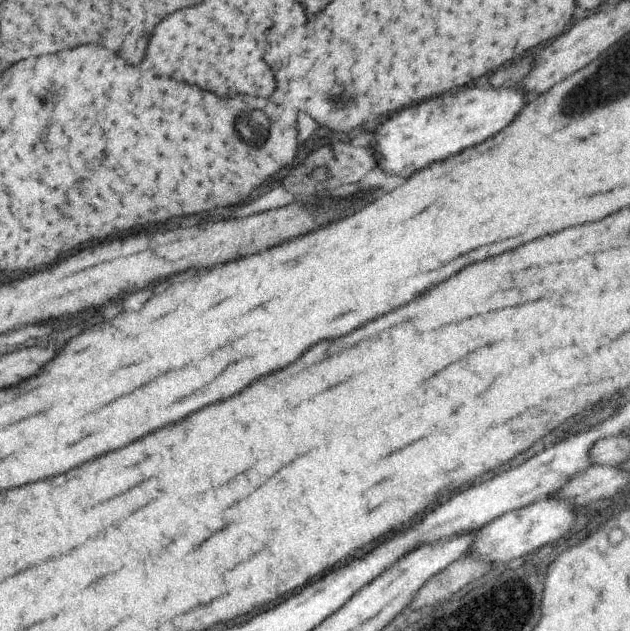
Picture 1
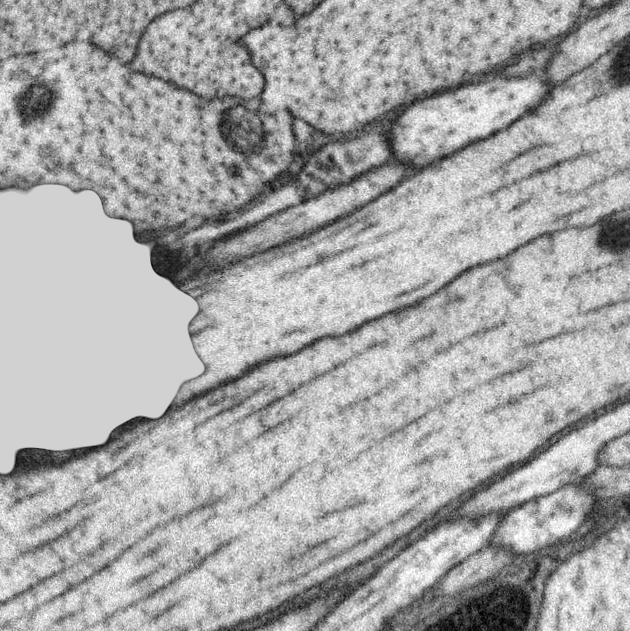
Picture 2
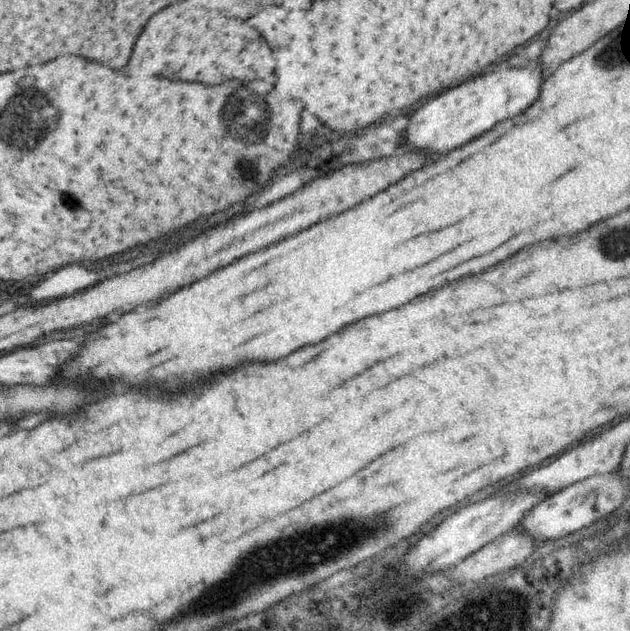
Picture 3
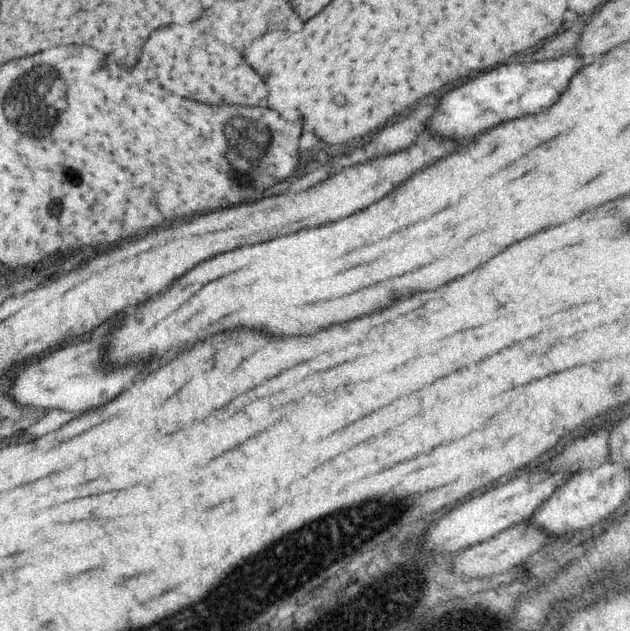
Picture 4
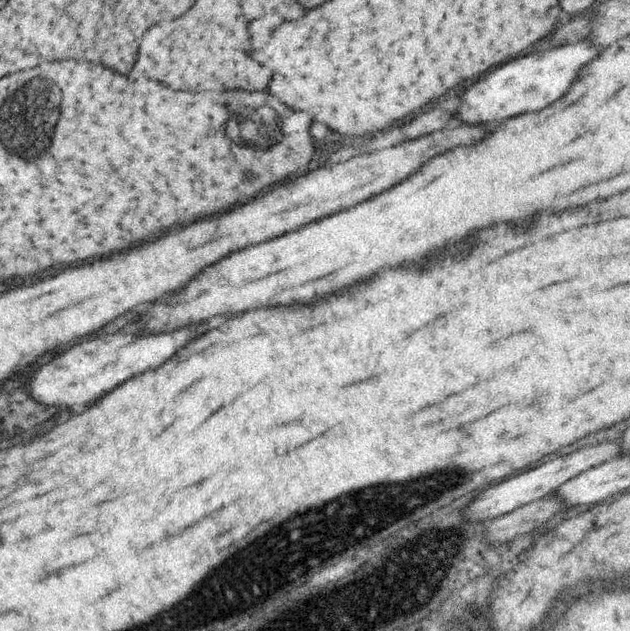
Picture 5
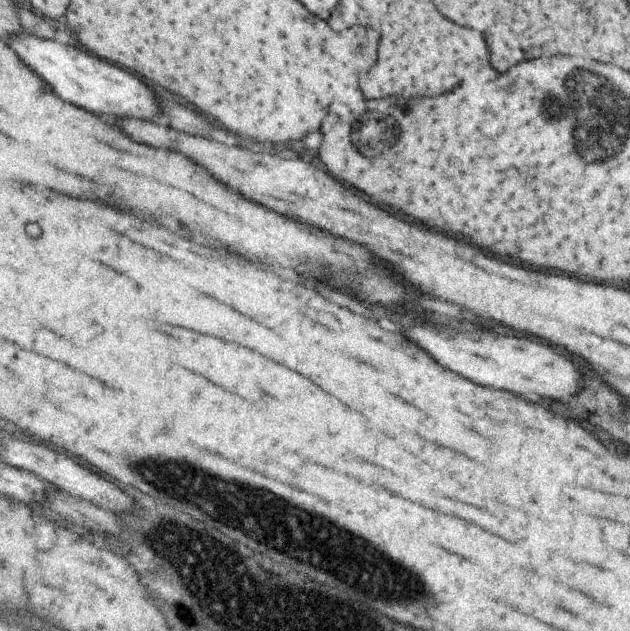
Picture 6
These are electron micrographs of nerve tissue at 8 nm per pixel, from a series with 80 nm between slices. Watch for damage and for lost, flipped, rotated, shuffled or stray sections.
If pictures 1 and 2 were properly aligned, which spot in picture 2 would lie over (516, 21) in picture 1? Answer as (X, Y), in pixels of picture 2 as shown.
(523, 19)

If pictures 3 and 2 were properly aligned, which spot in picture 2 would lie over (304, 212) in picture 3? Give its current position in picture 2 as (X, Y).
(310, 214)

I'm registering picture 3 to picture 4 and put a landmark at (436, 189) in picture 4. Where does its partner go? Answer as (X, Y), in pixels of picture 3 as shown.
(434, 186)

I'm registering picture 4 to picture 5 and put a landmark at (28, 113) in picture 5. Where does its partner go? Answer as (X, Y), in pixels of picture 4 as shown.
(36, 97)

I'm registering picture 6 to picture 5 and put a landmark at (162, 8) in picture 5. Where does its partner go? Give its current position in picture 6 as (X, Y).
(464, 7)

